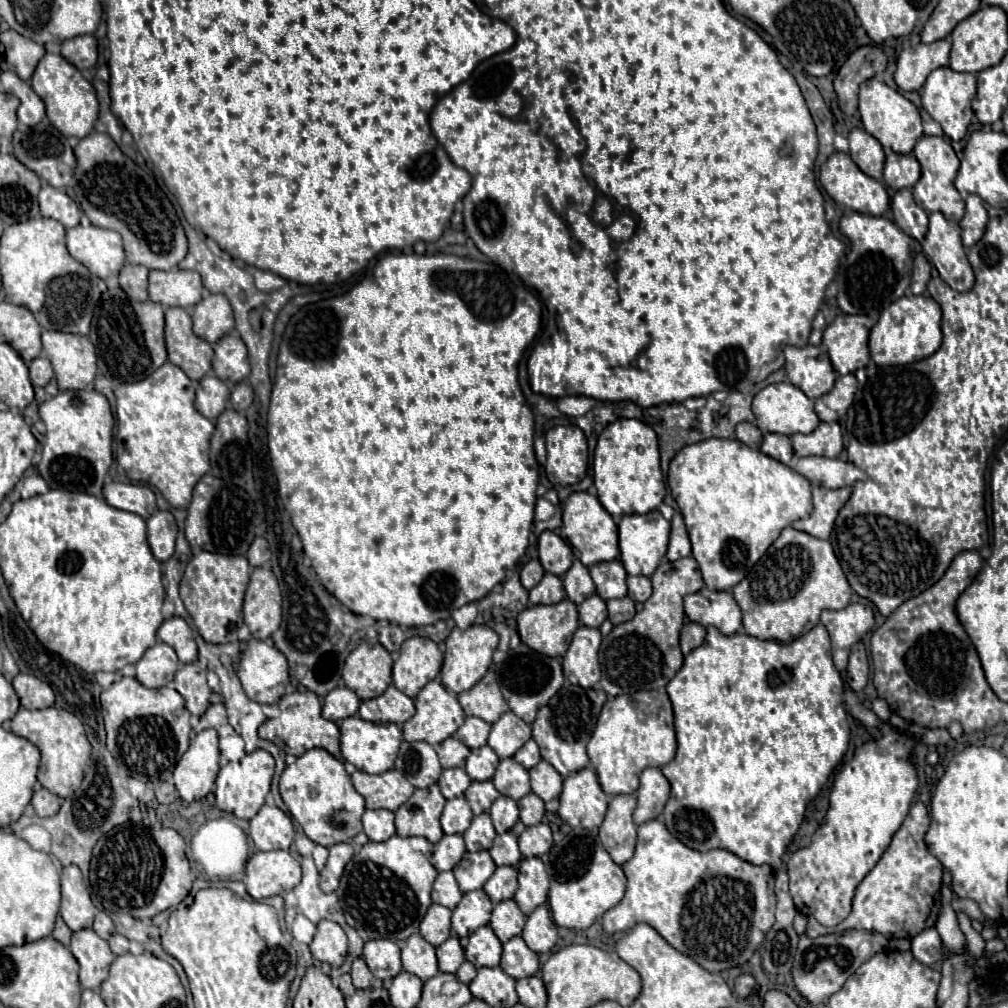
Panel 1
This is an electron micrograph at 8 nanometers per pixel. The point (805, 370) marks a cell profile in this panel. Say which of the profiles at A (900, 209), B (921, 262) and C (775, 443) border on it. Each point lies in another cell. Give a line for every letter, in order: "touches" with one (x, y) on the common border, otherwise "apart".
A: apart
B: apart
C: apart

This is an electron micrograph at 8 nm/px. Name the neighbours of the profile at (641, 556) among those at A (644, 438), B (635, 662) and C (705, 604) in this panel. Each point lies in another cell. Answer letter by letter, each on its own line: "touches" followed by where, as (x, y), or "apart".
A: touches (638, 513)
B: touches (658, 566)
C: apart

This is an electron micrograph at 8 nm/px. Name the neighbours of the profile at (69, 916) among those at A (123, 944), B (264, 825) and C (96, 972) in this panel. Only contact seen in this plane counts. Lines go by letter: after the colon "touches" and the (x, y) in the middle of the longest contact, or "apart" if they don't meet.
A: apart
B: apart
C: touches (82, 928)

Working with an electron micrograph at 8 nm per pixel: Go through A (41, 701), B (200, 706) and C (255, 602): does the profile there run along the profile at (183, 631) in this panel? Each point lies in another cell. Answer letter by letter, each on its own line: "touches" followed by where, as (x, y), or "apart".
A: apart
B: touches (189, 662)
C: apart

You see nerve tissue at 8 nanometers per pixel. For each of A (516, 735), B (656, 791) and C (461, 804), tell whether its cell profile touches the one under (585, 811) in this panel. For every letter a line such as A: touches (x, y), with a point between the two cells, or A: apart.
A: apart
B: apart
C: apart

